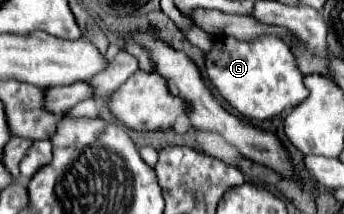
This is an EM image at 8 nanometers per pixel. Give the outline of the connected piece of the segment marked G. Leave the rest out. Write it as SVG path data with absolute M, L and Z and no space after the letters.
M216 37L214 49L206 53L206 75L220 95L248 119L262 121L276 117L308 97L304 73L300 73L292 49L280 37L258 37L252 41Z

